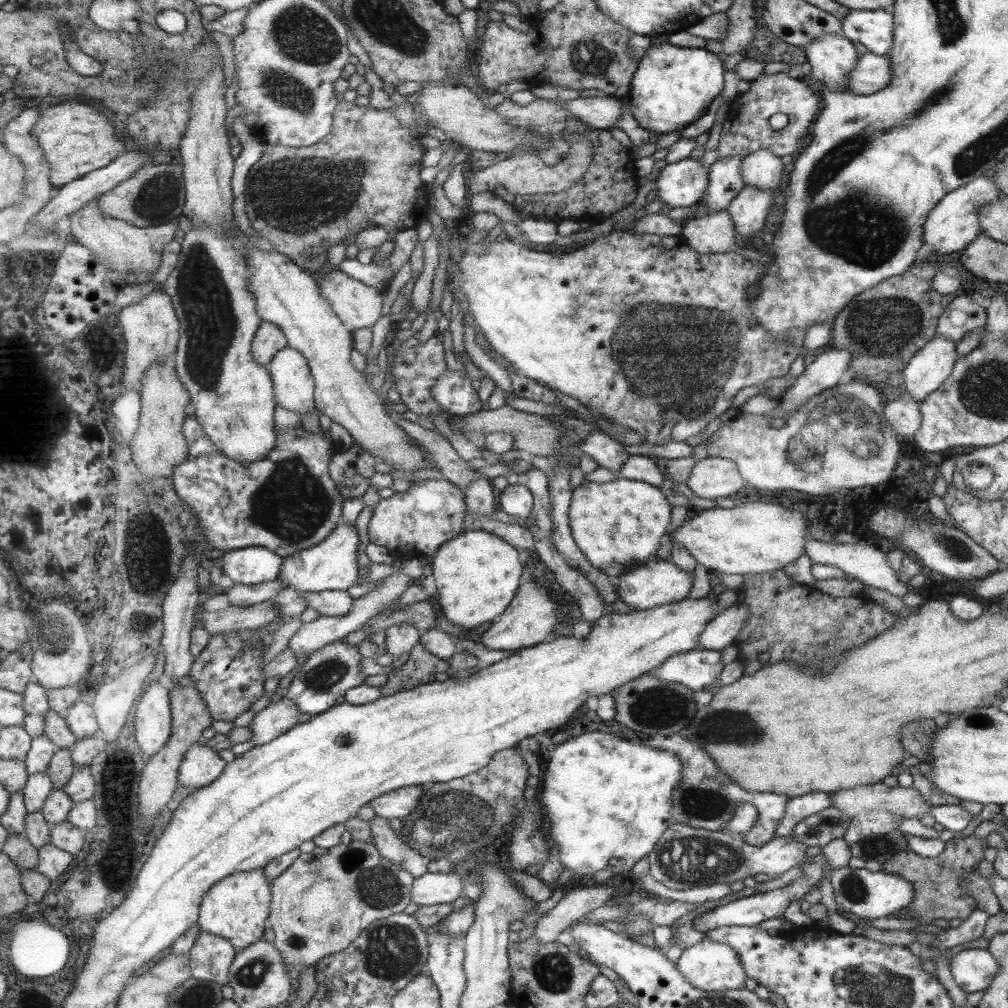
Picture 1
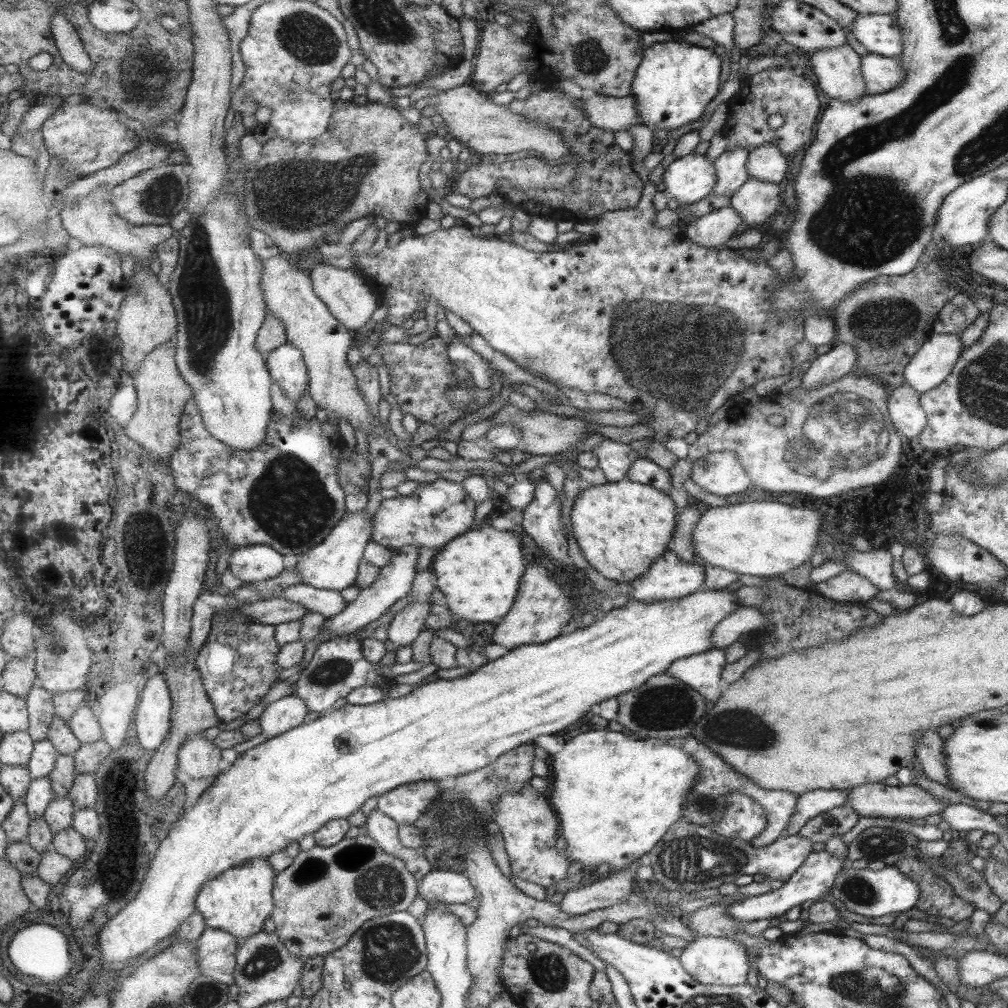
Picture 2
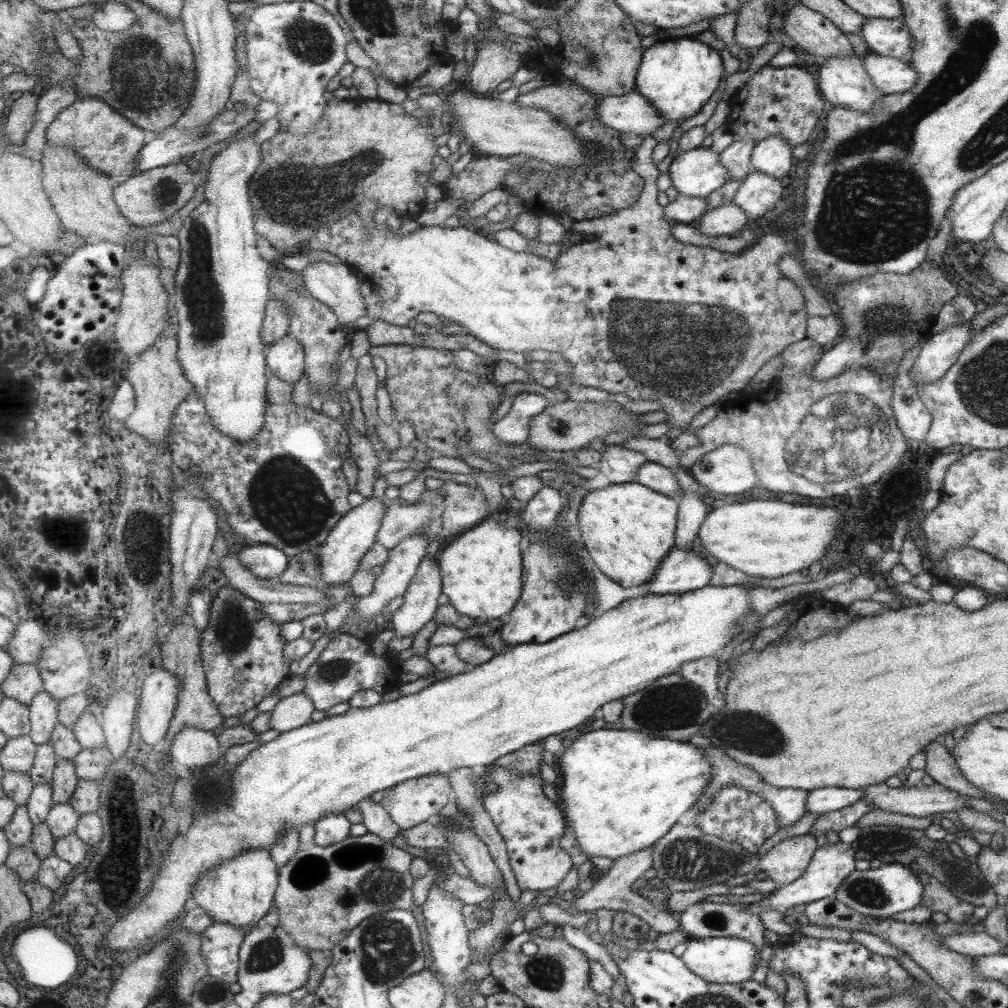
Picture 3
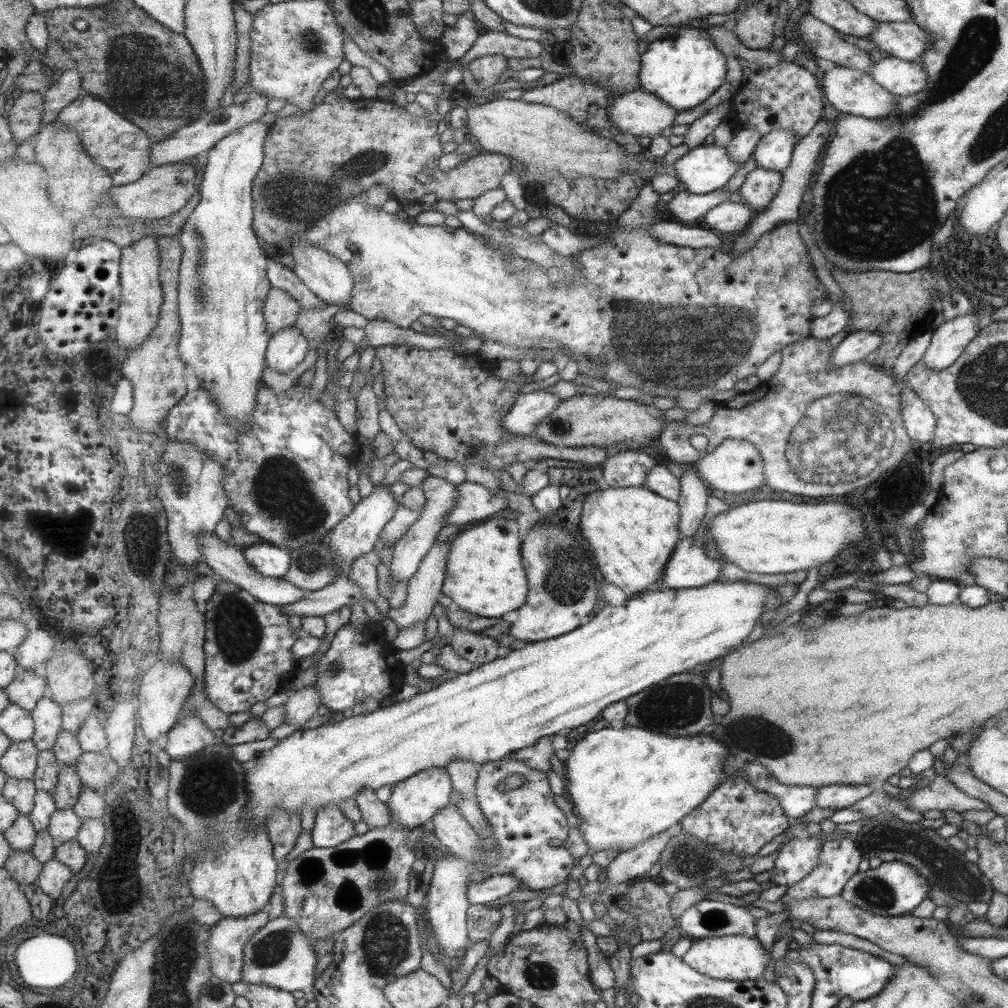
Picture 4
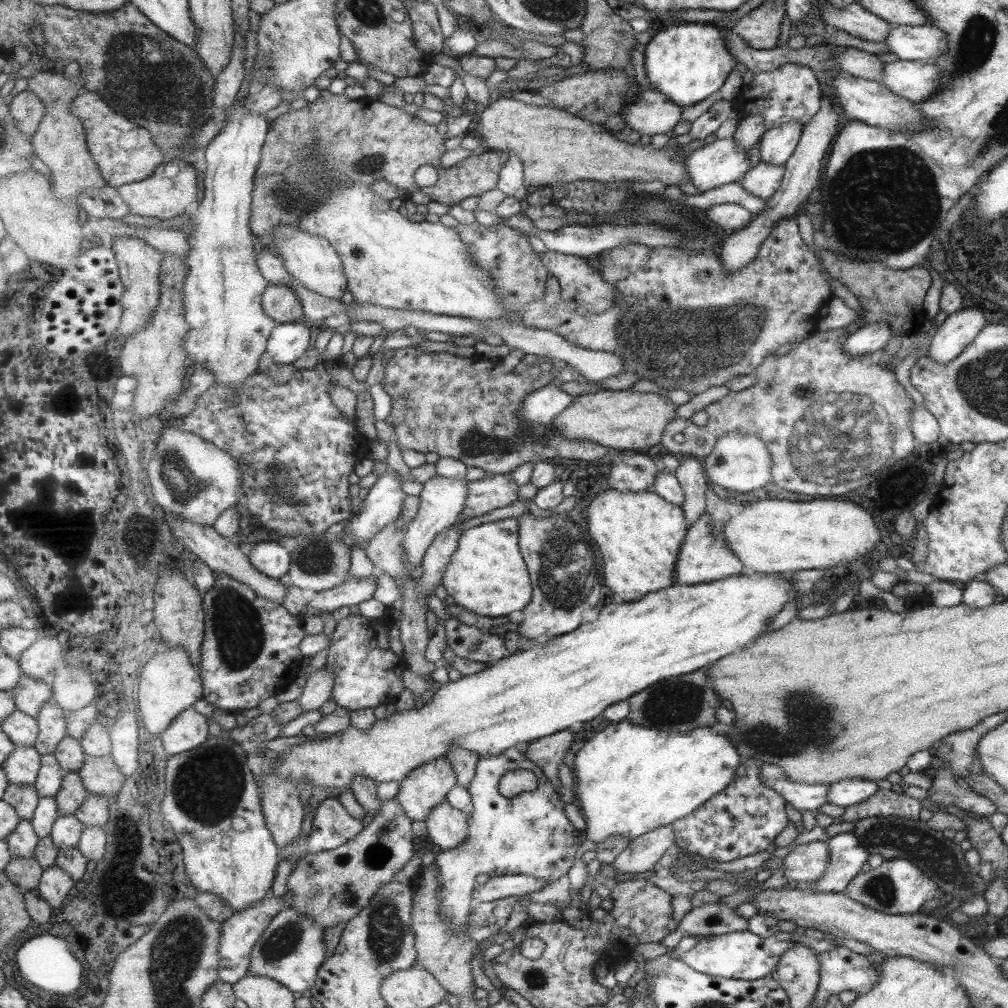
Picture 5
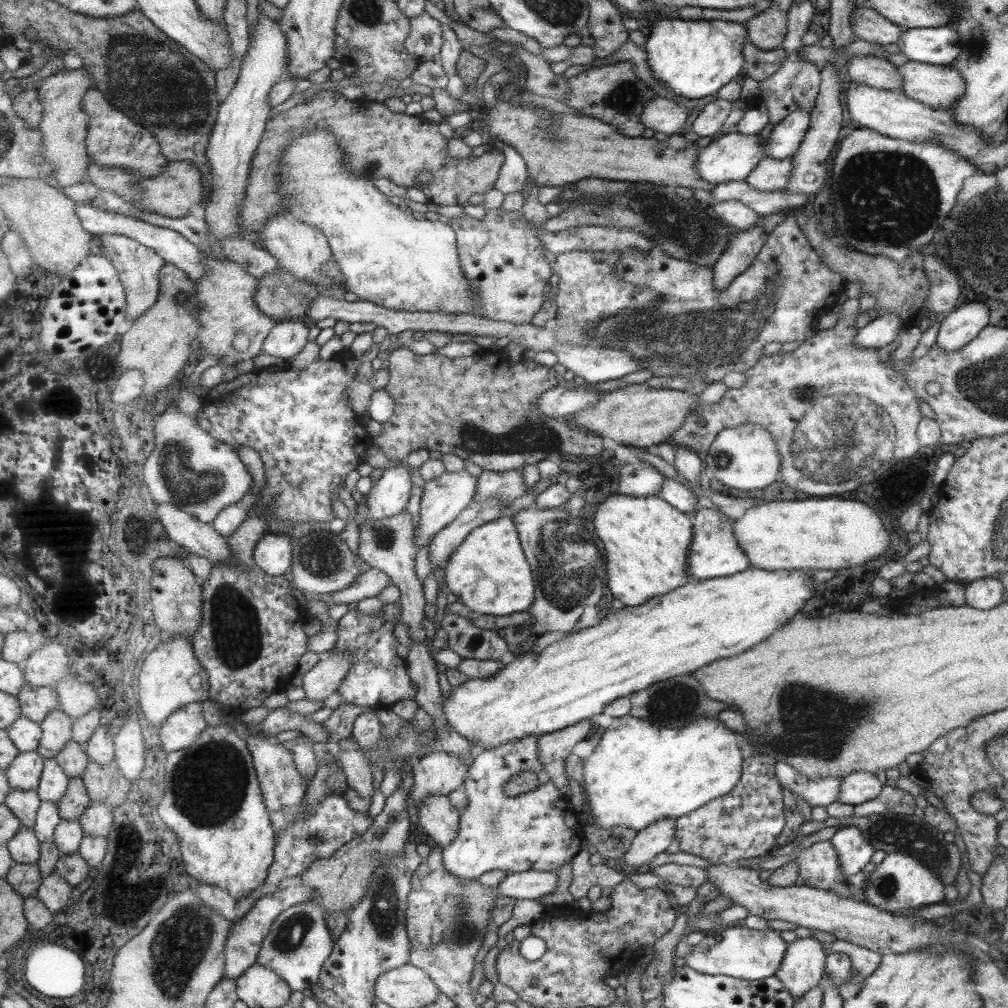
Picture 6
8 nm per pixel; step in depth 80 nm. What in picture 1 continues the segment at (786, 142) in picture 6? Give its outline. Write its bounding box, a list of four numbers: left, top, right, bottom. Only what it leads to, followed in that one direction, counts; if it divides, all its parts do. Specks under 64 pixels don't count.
[740,149,784,189]

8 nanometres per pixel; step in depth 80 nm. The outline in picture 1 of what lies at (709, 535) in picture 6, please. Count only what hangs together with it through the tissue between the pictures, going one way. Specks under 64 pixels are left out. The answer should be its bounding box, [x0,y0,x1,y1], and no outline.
[616,558,693,610]

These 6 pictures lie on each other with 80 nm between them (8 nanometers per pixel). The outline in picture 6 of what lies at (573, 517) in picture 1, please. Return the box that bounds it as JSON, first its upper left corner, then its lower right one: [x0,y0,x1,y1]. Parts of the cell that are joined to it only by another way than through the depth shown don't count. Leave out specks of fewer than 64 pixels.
[594,494,693,607]

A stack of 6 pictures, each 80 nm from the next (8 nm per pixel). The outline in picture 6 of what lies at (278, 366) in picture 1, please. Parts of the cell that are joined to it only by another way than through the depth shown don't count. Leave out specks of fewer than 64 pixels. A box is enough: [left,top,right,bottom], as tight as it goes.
[263,320,309,361]

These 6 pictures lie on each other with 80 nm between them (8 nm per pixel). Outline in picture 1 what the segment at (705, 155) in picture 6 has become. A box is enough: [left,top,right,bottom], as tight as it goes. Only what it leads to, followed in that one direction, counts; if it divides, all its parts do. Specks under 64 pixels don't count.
[649,157,708,208]

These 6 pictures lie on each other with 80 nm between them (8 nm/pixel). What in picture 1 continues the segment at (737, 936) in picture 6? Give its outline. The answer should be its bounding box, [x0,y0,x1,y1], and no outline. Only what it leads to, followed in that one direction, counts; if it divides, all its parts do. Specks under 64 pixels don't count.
[676,937,747,991]

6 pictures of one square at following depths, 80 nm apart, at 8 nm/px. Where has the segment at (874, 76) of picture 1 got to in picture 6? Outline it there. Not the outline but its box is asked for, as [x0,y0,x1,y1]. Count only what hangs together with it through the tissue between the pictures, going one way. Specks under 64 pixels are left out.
[897,60,966,108]

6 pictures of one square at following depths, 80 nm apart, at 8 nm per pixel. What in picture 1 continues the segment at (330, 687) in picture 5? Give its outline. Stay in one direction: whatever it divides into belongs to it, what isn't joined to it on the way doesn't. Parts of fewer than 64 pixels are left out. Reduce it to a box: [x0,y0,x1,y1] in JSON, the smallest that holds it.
[250,698,301,746]

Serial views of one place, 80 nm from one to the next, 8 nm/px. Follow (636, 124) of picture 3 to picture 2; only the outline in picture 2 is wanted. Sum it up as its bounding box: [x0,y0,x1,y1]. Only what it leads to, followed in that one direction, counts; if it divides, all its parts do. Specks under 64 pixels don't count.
[582,94,640,130]

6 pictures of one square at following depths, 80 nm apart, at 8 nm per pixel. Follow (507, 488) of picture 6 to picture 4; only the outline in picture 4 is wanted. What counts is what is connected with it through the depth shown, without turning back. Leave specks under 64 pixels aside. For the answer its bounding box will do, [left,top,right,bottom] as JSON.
[448,481,508,528]

